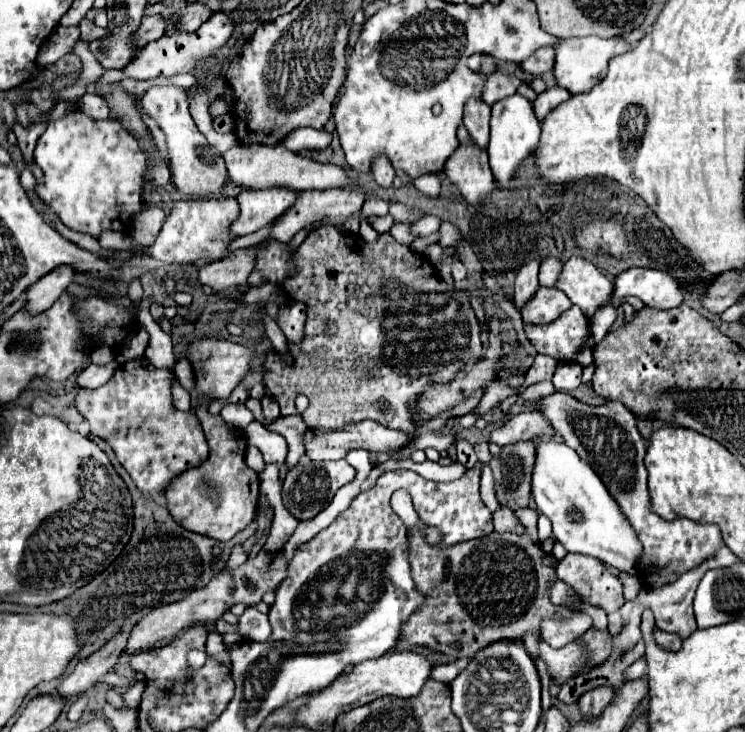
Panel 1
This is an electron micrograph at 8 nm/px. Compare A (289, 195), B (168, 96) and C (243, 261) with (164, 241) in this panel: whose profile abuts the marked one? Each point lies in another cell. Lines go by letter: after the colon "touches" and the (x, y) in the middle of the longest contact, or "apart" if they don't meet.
A: touches (237, 217)
B: touches (206, 196)
C: touches (224, 258)

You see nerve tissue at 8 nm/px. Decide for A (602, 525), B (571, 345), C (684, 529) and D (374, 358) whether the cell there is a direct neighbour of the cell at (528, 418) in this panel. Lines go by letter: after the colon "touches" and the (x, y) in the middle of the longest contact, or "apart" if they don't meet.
A: touches (541, 436)
B: apart
C: touches (546, 419)
D: apart

